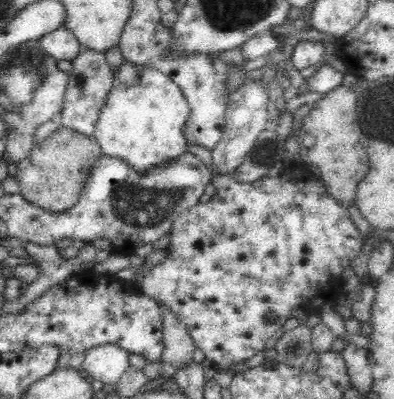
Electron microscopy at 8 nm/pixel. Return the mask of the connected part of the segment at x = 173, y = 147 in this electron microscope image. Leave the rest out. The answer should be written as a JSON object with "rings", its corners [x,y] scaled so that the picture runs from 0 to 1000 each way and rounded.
{"rings":[[[315,148],[287,178],[287,211],[236,341],[264,388],[310,398],[345,429],[365,431],[391,414],[437,406],[475,376],[462,321],[477,286],[482,271],[472,246],[426,190]]]}

